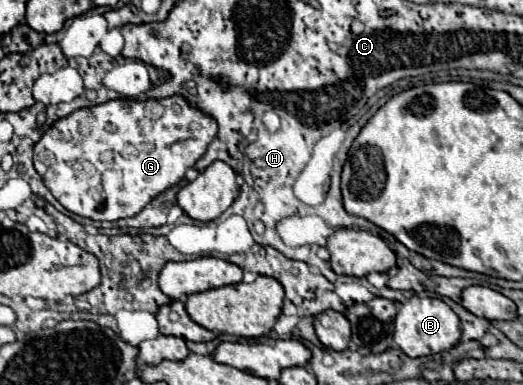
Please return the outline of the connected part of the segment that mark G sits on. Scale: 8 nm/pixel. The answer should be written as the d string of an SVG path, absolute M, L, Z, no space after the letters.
M185 97L167 99L115 99L103 105L77 109L69 117L55 121L33 149L33 165L45 187L71 213L93 221L117 221L137 215L153 197L177 185L185 171L207 151L217 133L211 117L191 107Z

